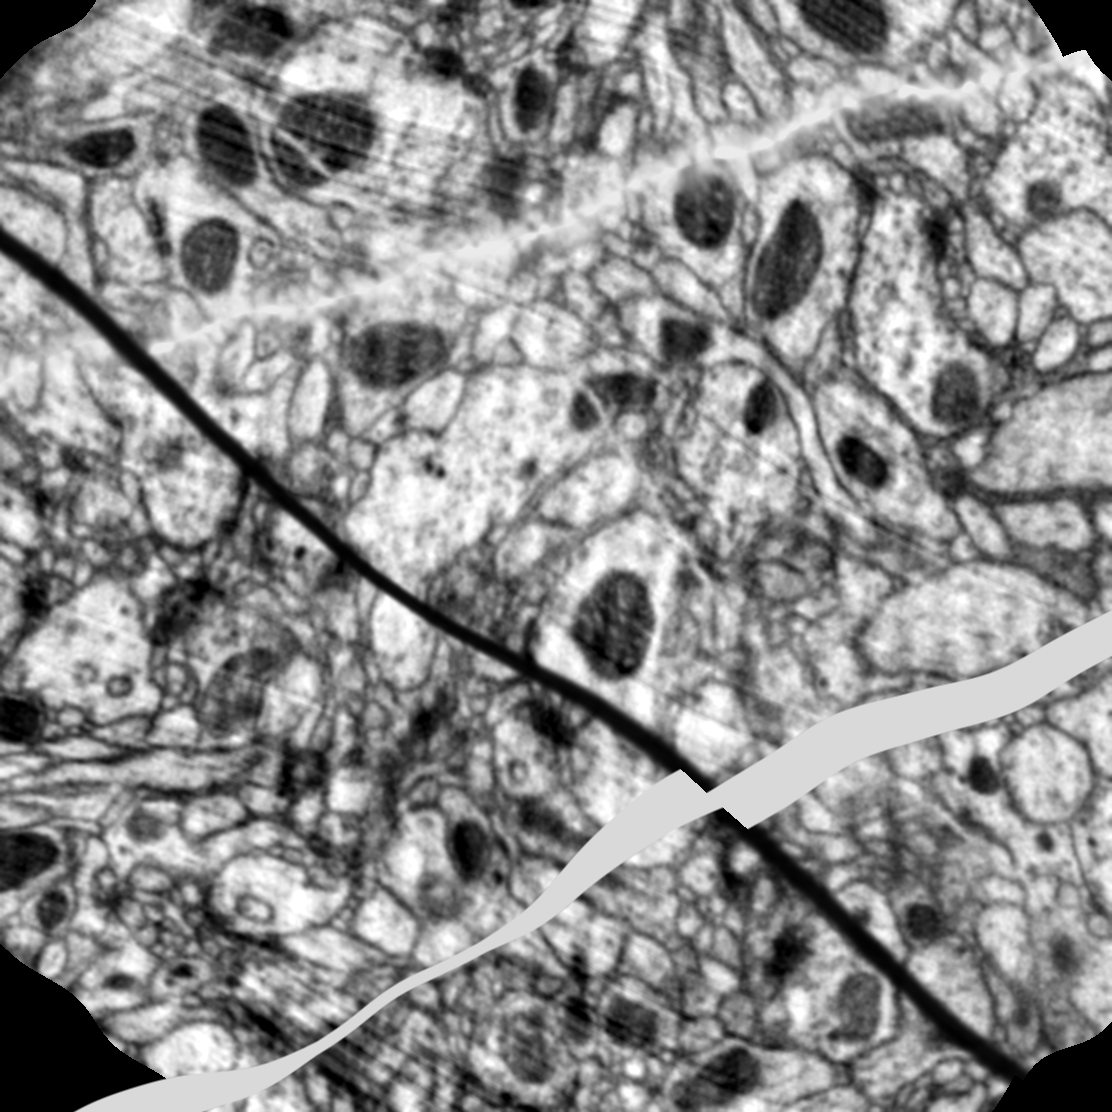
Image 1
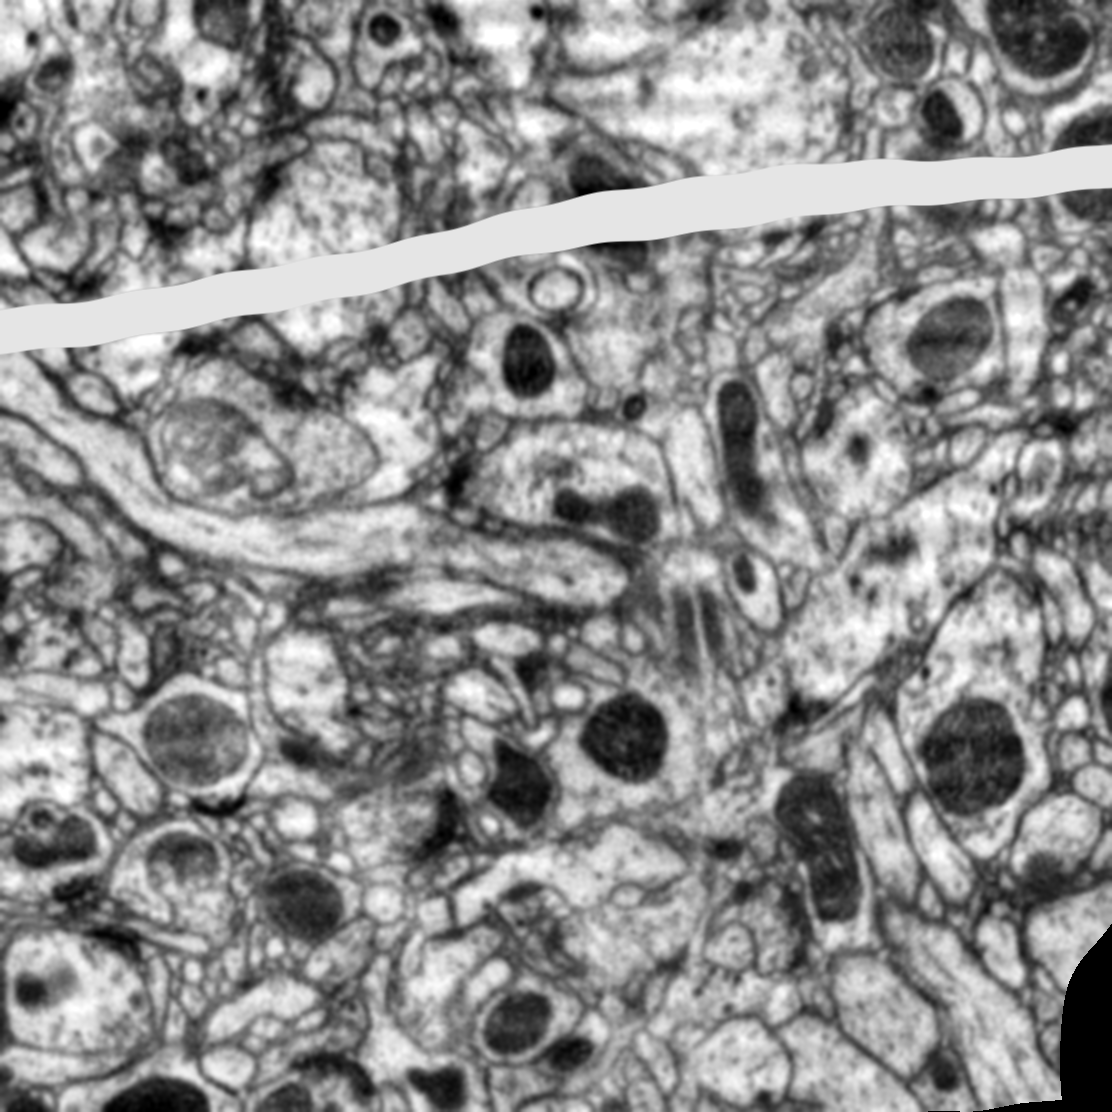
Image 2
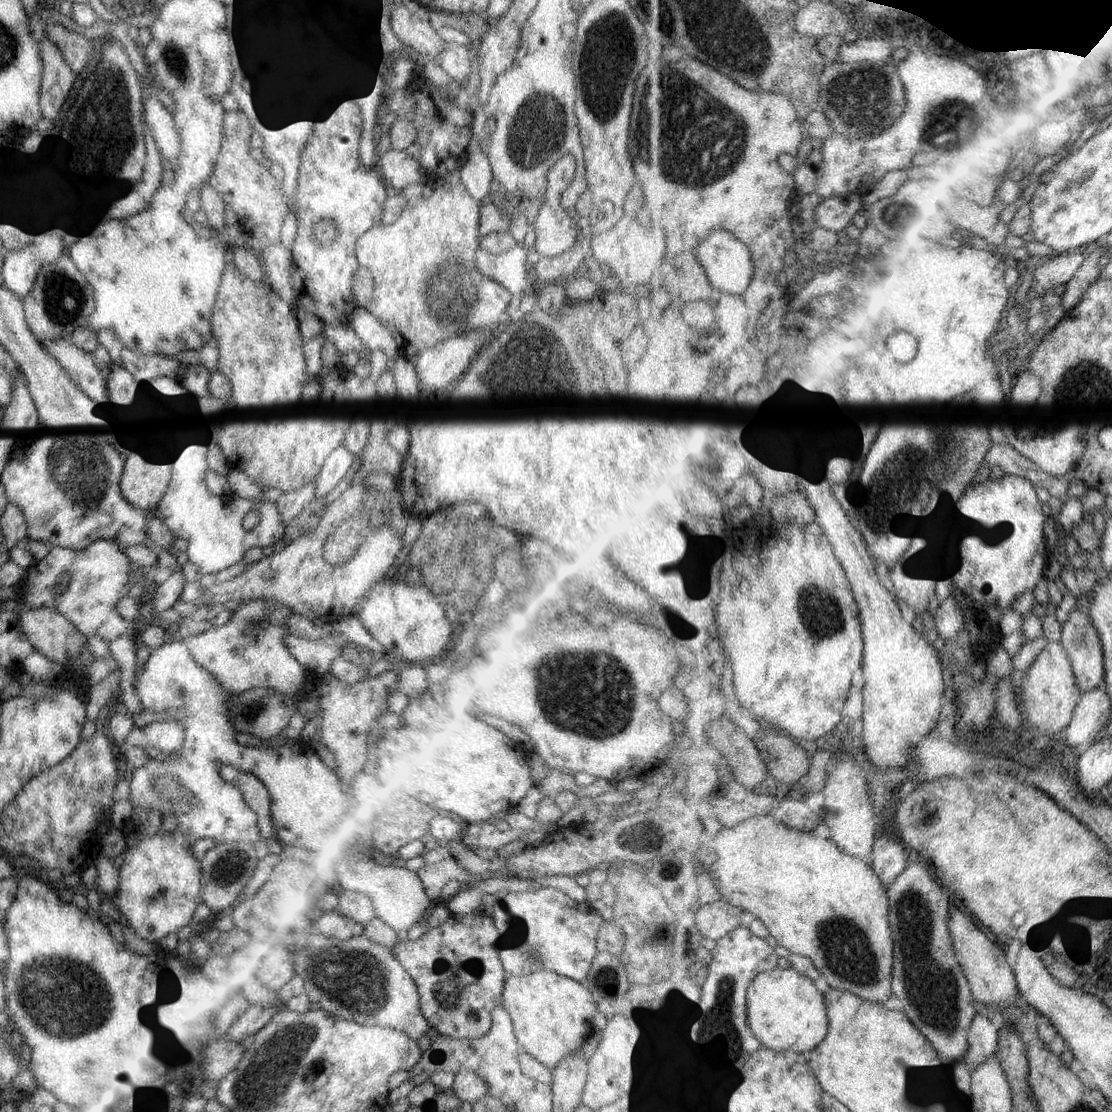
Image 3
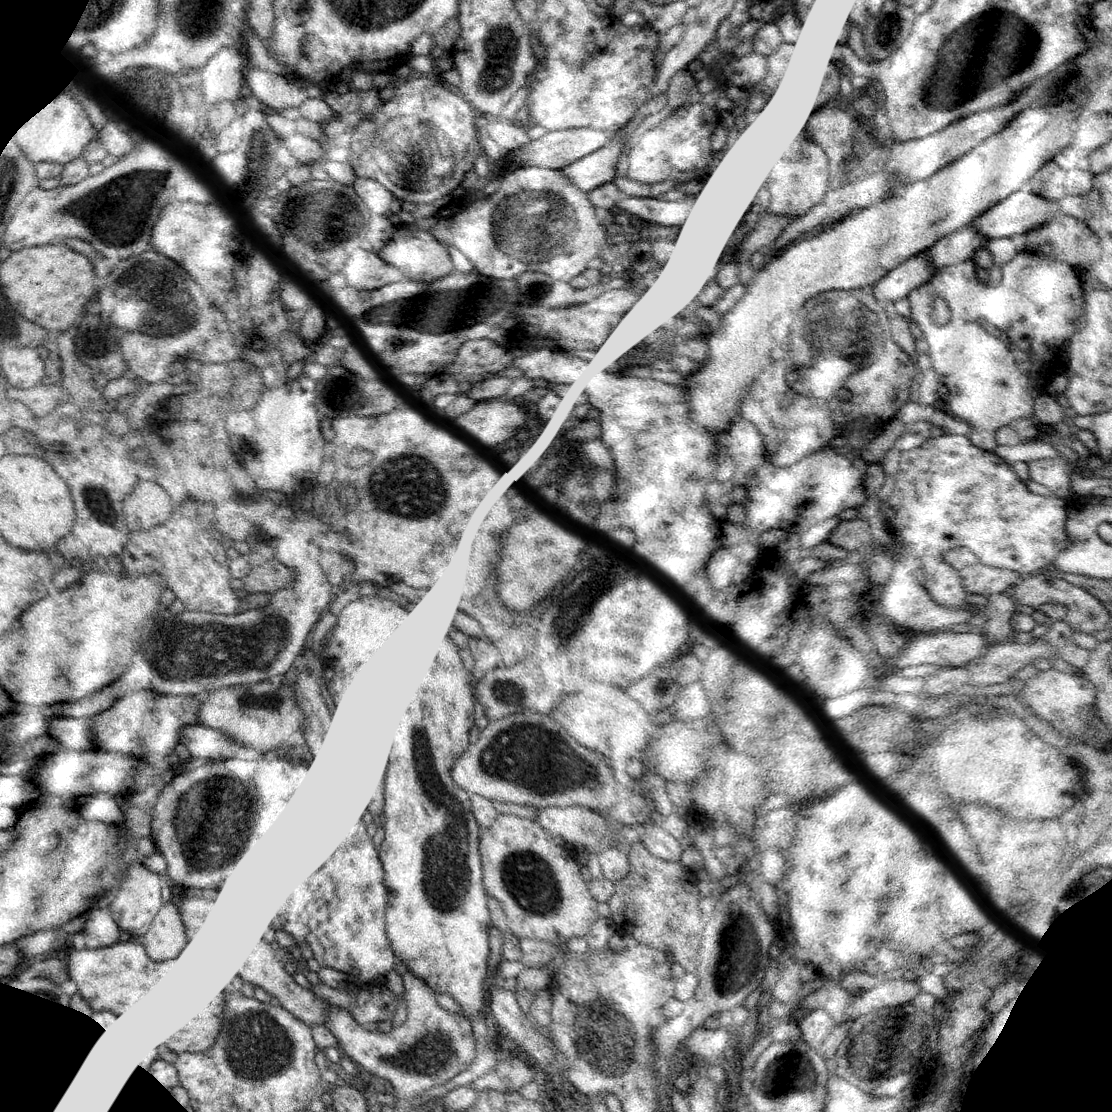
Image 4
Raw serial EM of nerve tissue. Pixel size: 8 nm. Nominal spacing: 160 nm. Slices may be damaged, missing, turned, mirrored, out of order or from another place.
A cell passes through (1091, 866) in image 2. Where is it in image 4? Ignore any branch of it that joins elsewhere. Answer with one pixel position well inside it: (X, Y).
(98, 931)

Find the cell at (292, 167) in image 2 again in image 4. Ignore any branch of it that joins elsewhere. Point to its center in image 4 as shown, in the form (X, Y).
(957, 494)

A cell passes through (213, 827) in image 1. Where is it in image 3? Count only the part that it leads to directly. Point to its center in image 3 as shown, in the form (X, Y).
(146, 472)

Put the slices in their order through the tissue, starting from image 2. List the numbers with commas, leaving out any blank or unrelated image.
2, 4, 1, 3

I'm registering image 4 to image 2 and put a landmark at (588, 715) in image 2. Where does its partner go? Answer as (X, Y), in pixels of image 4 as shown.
(436, 469)

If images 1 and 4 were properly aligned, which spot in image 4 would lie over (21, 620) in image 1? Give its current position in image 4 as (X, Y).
(1082, 350)

